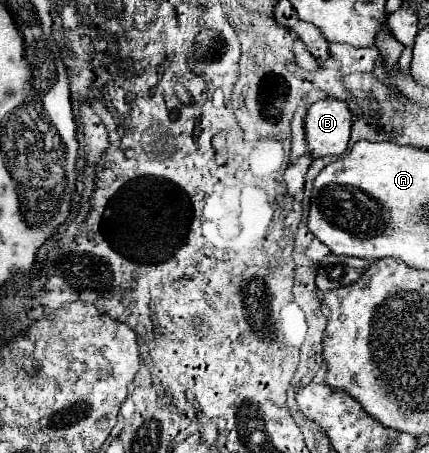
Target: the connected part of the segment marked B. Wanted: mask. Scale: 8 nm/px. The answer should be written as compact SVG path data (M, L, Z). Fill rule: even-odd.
M319 100L307 108L305 140L313 158L339 156L347 150L351 112L345 102Z

